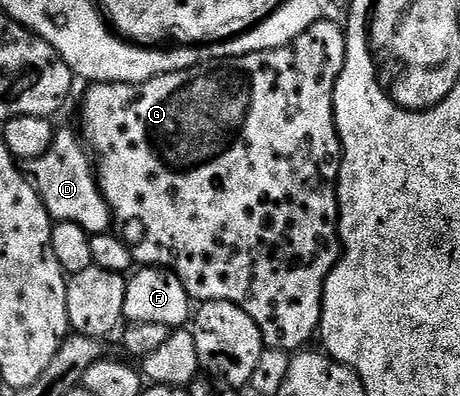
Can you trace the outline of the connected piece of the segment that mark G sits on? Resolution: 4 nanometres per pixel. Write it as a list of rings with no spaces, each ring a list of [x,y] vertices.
[[[321,18],[316,20],[302,34],[298,34],[298,38],[291,40],[285,48],[271,48],[265,52],[251,52],[245,56],[225,56],[223,58],[185,66],[178,69],[177,72],[158,74],[154,78],[143,80],[137,84],[89,83],[87,87],[85,87],[88,89],[84,92],[84,101],[80,104],[79,135],[82,137],[83,143],[87,145],[91,155],[94,157],[94,171],[96,173],[96,179],[100,181],[100,192],[106,198],[108,208],[112,211],[113,221],[118,225],[118,228],[120,224],[120,229],[118,229],[119,235],[126,242],[126,246],[130,250],[133,261],[140,266],[171,269],[171,271],[176,273],[176,277],[182,282],[182,286],[186,286],[186,294],[193,302],[225,300],[234,306],[238,306],[242,310],[246,310],[246,314],[250,314],[250,318],[254,318],[254,326],[258,326],[258,330],[262,334],[264,347],[277,348],[289,354],[303,349],[305,345],[307,345],[304,343],[306,343],[311,336],[315,337],[317,335],[320,327],[322,306],[324,305],[324,283],[326,282],[326,278],[334,270],[334,266],[340,261],[340,199],[336,197],[336,186],[340,182],[340,163],[344,157],[344,147],[340,145],[340,135],[336,129],[334,90],[336,89],[336,83],[338,82],[340,71],[342,70],[344,59],[346,58],[348,37],[345,29],[341,27],[341,25],[339,28],[334,21],[328,19],[329,18]]]

